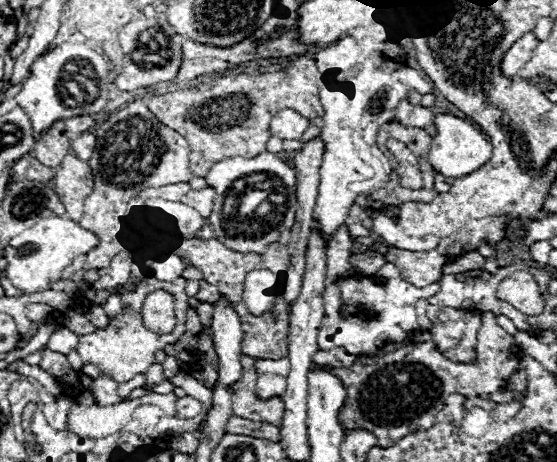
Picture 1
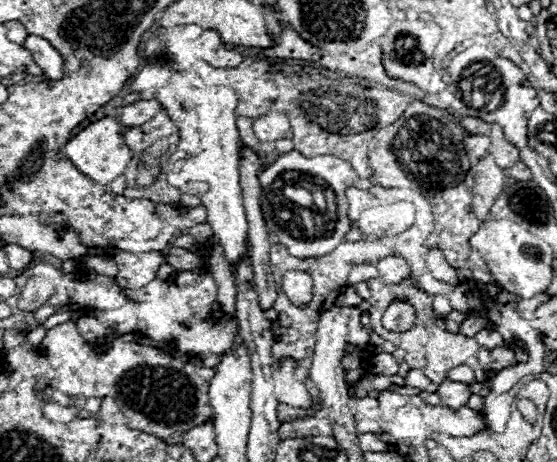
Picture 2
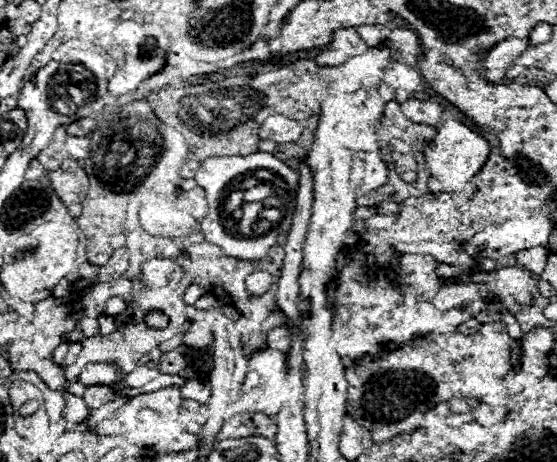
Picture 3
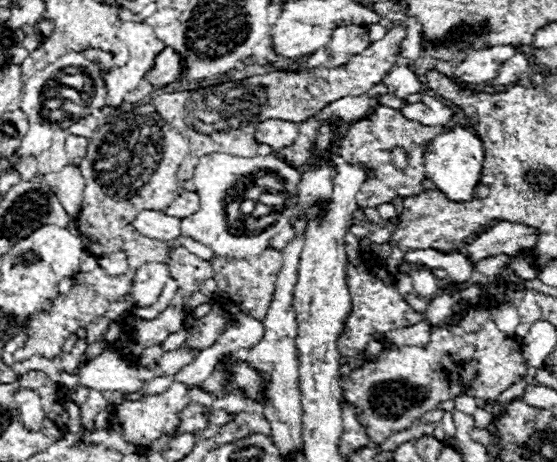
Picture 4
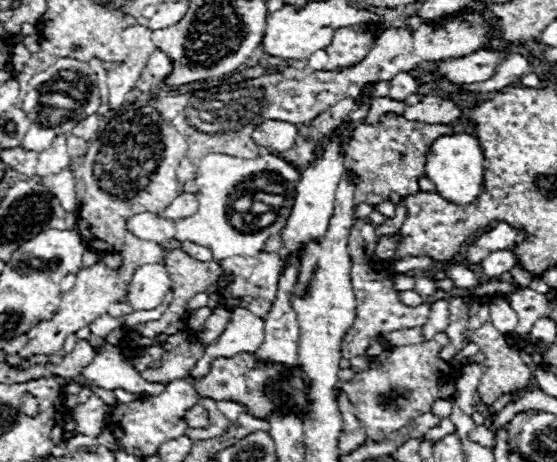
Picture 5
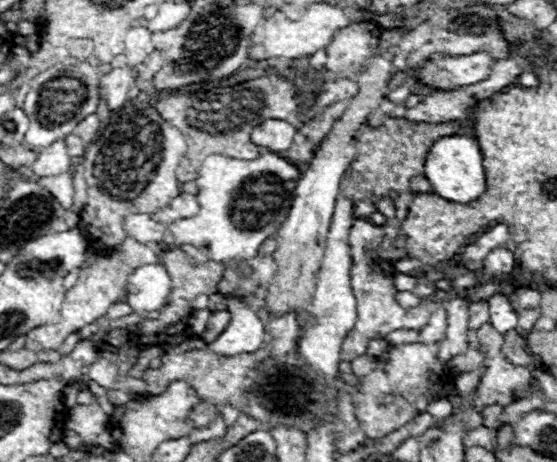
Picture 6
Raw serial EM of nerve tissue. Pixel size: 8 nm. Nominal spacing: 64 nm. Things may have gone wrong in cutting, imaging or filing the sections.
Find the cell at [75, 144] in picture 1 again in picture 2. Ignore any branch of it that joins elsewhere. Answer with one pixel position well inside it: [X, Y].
[476, 147]

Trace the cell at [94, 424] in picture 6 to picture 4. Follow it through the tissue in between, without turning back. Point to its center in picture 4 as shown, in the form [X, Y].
[96, 403]

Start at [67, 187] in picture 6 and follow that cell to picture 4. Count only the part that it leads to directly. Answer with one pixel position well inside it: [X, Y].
[69, 184]

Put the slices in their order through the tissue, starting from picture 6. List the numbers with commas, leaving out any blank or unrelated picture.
6, 5, 4, 3, 2, 1

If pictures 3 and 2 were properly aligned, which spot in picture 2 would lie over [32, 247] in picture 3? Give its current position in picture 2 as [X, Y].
[524, 247]

